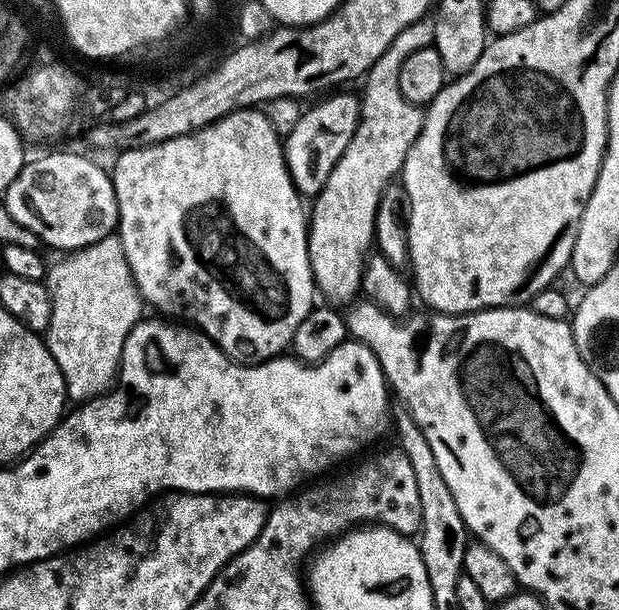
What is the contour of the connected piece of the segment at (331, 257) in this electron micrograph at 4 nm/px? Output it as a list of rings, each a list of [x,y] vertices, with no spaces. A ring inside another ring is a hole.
[[[422,18],[417,23],[406,25],[406,29],[402,29],[402,33],[398,33],[398,37],[390,41],[386,53],[382,53],[382,57],[374,61],[374,65],[362,79],[364,95],[359,96],[360,120],[354,129],[354,137],[350,137],[350,145],[346,145],[346,153],[338,157],[338,165],[330,169],[330,177],[326,177],[326,185],[320,190],[320,194],[315,196],[313,203],[316,204],[313,207],[311,204],[308,221],[308,256],[312,266],[312,282],[315,290],[319,294],[321,291],[328,298],[325,300],[329,304],[348,305],[361,294],[364,265],[373,250],[376,237],[378,205],[382,201],[385,189],[395,180],[392,178],[395,175],[397,178],[403,172],[406,153],[410,153],[424,124],[424,111],[417,104],[406,101],[406,97],[402,97],[402,89],[398,89],[398,73],[402,73],[402,61],[406,61],[410,53],[432,46],[433,41],[432,19]]]

